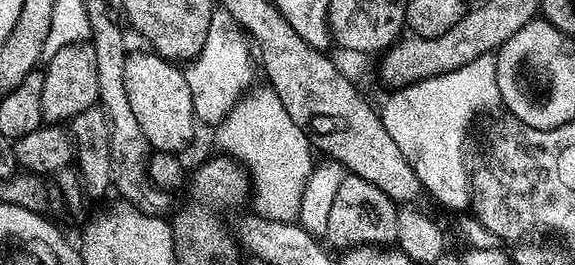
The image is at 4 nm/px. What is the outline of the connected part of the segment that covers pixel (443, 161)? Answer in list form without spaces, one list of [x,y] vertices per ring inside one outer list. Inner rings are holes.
[[[482,55],[469,65],[461,65],[461,69],[434,75],[408,87],[401,87],[390,92],[391,95],[381,106],[381,114],[385,129],[389,129],[389,137],[397,141],[397,149],[411,163],[419,177],[422,190],[431,194],[443,207],[451,211],[466,212],[471,206],[471,184],[469,182],[468,164],[463,164],[463,142],[467,139],[467,130],[475,119],[482,103],[499,99],[497,89],[497,69],[495,55]]]

